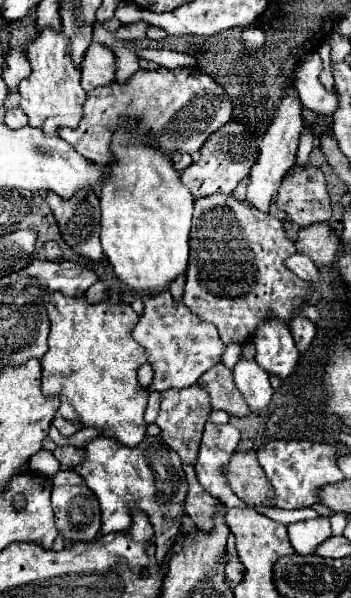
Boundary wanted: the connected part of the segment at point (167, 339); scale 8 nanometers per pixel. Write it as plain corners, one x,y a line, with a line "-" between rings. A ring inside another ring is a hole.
163,291
145,301
145,309
135,325
133,337
147,349
147,361
155,369
153,383
147,391
167,391
167,389
183,389
195,385
197,379
219,363
223,343
219,341
219,333
213,325
199,321
195,313
191,313
183,303
173,303
171,293

